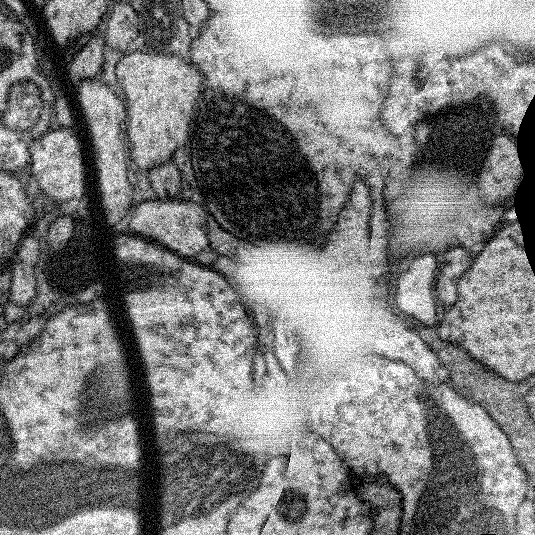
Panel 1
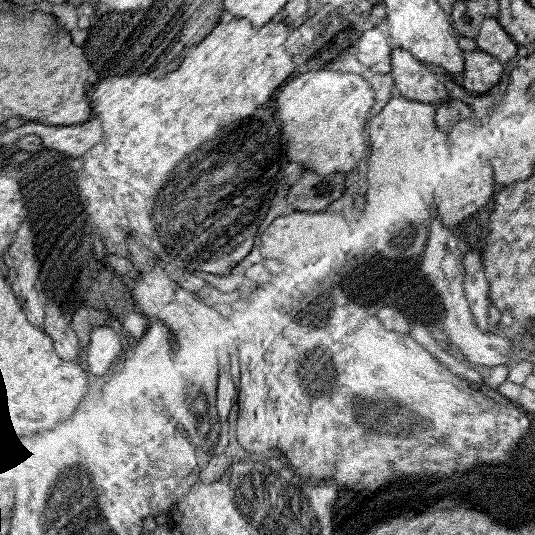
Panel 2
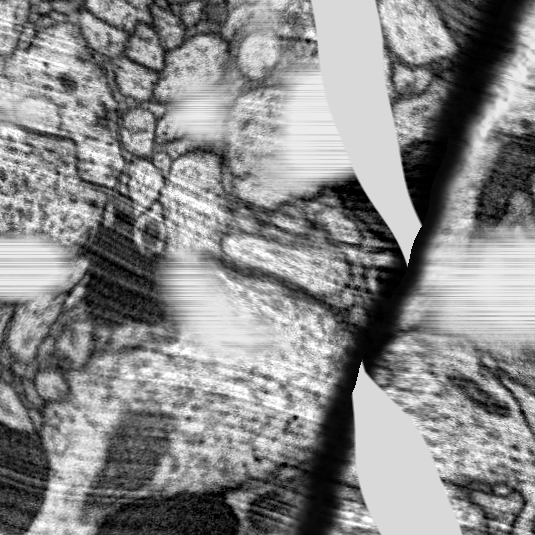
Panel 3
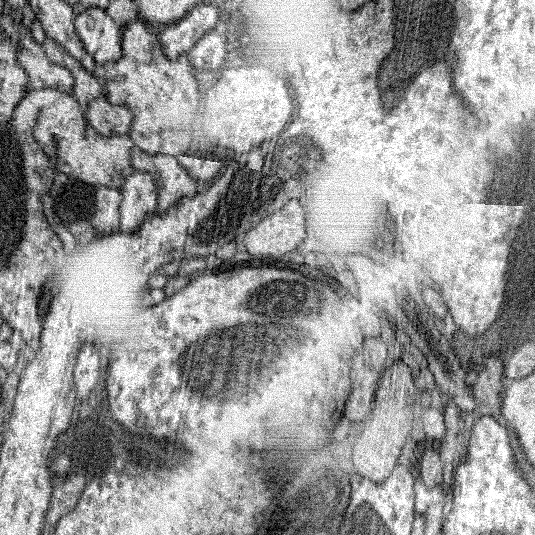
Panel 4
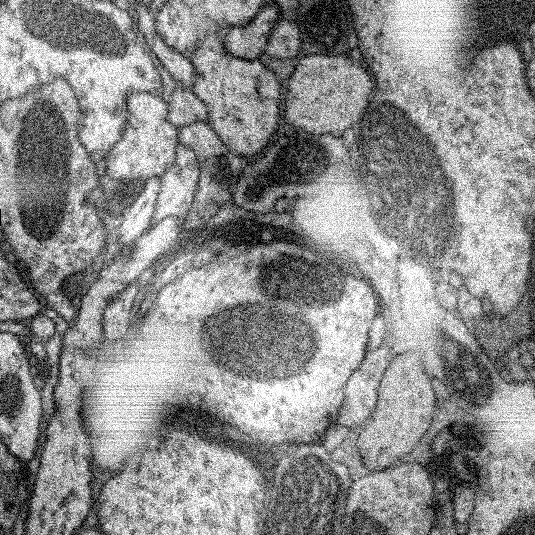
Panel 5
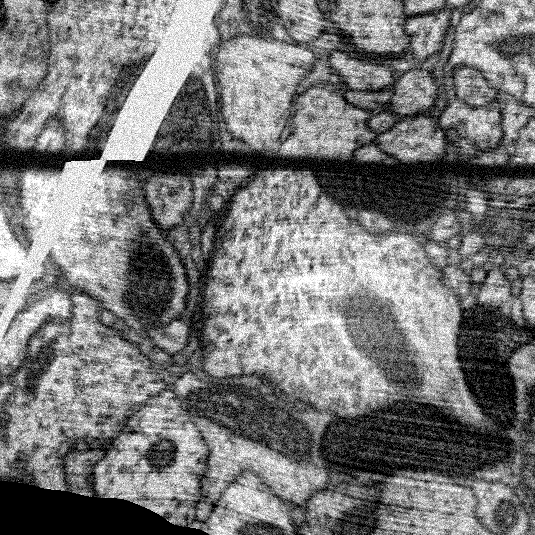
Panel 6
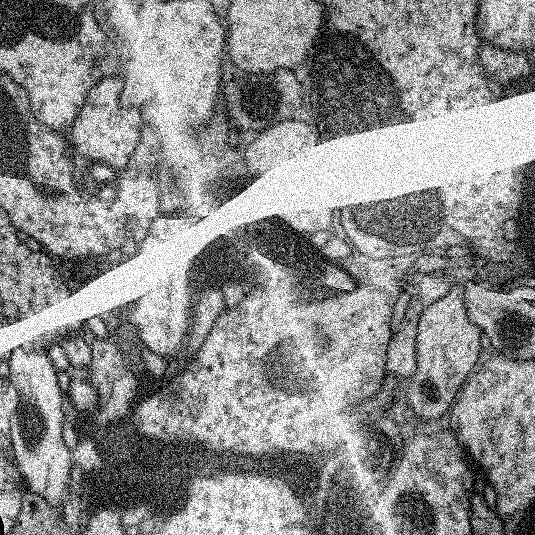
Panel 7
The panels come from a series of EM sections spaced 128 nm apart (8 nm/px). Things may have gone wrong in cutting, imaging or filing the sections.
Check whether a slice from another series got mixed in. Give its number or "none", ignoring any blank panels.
none

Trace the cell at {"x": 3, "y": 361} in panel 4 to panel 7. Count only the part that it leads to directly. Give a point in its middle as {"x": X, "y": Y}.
{"x": 78, "y": 351}

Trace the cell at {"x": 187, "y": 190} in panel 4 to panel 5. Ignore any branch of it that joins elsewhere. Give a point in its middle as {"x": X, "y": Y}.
{"x": 221, "y": 167}

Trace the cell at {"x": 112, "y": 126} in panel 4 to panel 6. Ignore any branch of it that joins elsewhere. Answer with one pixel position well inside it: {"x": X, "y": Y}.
{"x": 414, "y": 94}

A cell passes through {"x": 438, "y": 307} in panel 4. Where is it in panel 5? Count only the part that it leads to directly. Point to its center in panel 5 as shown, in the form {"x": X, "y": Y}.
{"x": 448, "y": 297}

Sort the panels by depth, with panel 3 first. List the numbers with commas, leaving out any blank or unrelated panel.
3, 6, 1, 2, 7, 5, 4

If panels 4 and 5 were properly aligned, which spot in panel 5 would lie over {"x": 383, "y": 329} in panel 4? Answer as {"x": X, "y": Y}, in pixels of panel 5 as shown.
{"x": 391, "y": 345}

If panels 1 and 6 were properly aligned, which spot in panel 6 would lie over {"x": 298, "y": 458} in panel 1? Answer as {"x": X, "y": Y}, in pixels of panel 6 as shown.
{"x": 162, "y": 418}

